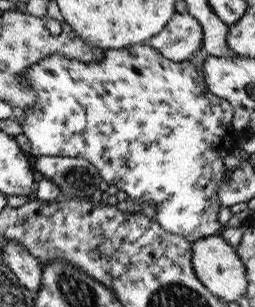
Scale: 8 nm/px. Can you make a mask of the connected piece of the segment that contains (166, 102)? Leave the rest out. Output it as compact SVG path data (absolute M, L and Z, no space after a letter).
M147 43L125 46L120 49L103 49L102 57L96 61L83 62L68 59L60 54L50 54L43 57L39 62L24 73L24 80L31 85L31 90L36 94L36 101L32 105L22 109L21 118L18 123L21 134L27 138L30 144L30 157L52 156L80 158L91 163L98 172L102 181L107 185L114 185L118 190L124 191L131 200L144 200L154 205L154 217L158 225L168 233L181 235L190 243L202 237L208 237L219 233L223 225L216 220L220 202L217 200L217 189L222 176L227 172L222 164L222 157L236 147L238 141L233 133L231 121L233 116L232 106L220 97L216 97L205 87L204 75L200 67L194 67L190 61L173 62L160 55Z

